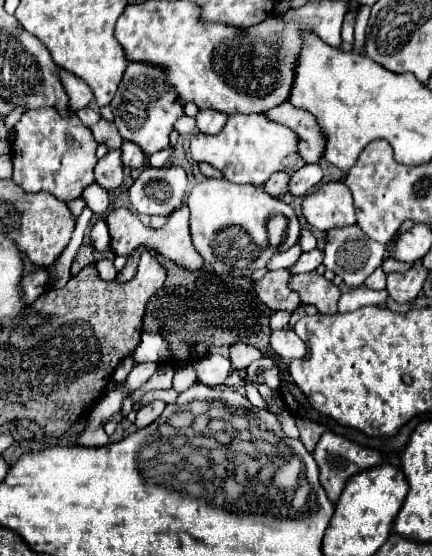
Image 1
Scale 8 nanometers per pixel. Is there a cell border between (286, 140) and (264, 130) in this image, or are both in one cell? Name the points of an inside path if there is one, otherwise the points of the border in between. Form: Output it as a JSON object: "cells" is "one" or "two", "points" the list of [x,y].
{"cells":"one","points":[[274,137]]}

